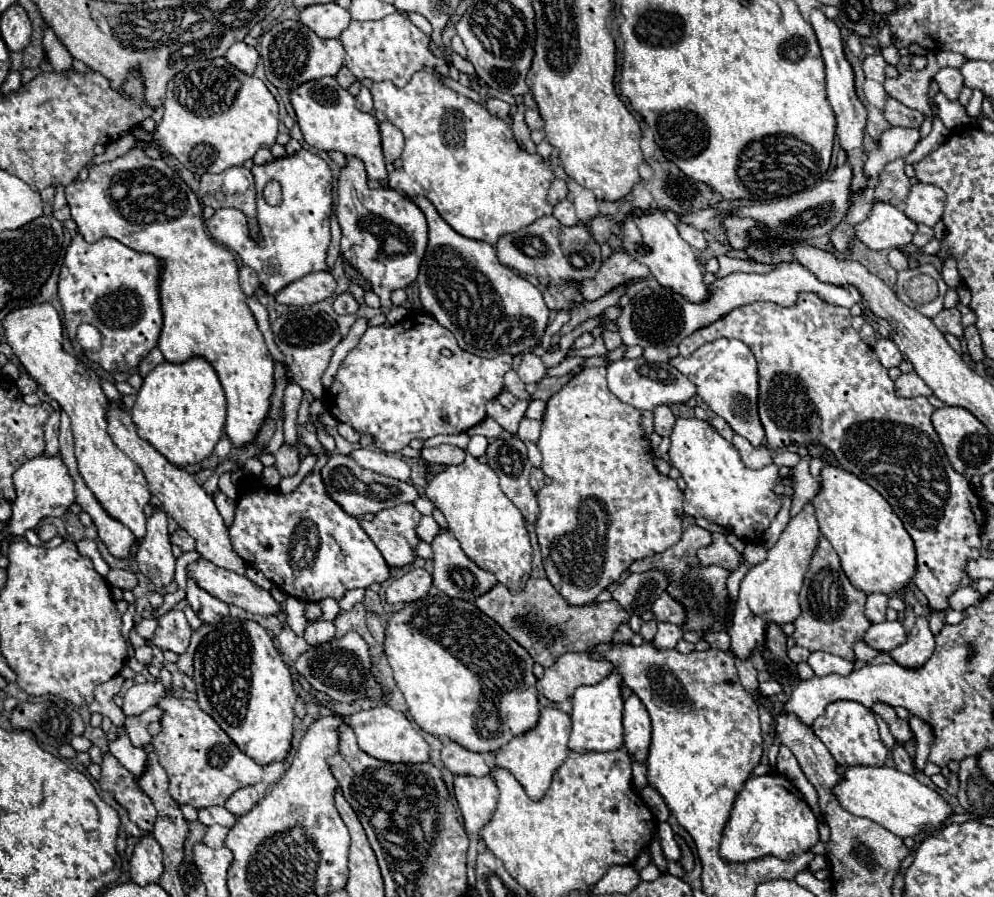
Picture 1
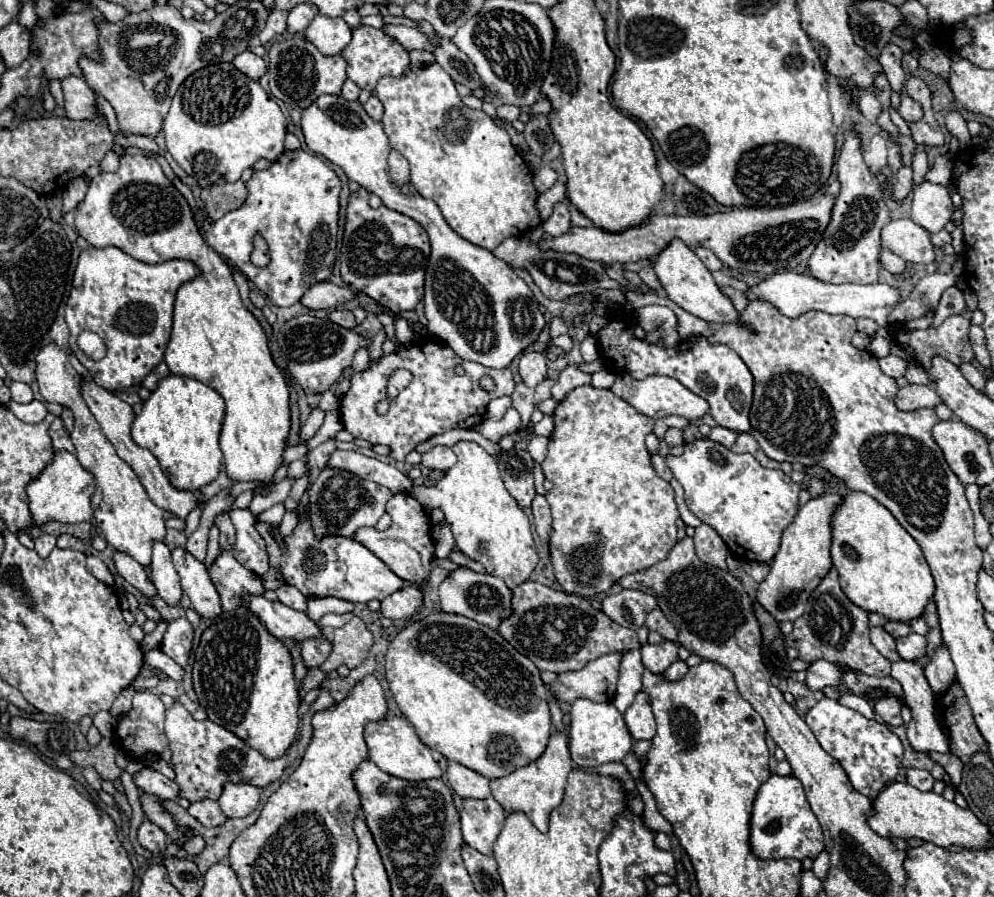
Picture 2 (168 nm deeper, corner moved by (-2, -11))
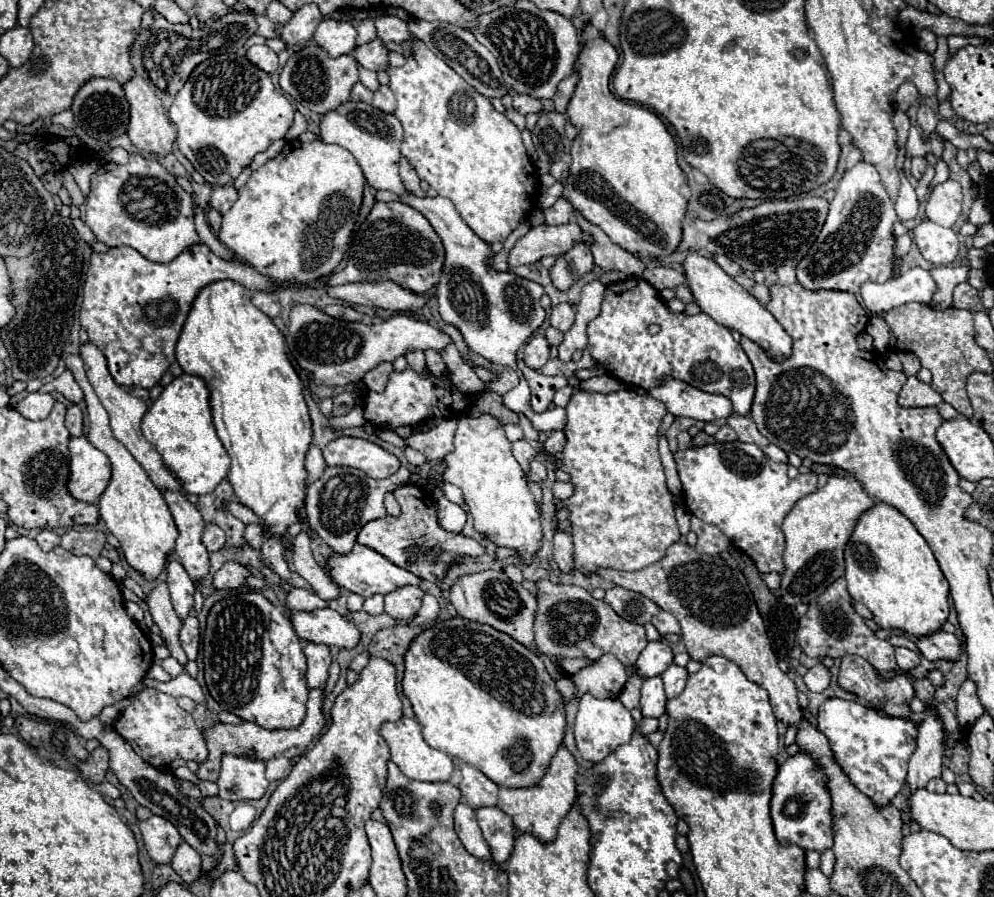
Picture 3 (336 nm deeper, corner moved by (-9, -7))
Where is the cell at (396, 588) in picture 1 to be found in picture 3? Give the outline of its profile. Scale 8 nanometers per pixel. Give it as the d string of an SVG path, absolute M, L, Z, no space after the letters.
M412 585L400 587L400 589L396 589L384 597L386 613L390 617L394 617L396 621L412 619L420 609L422 597L424 597L424 591L420 587L412 587Z

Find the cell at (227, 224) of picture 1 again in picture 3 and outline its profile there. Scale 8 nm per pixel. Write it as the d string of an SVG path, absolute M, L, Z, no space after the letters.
M320 139L300 143L288 141L280 155L266 161L252 171L248 183L238 191L238 199L232 209L222 217L222 229L218 239L234 251L234 255L250 263L262 275L272 277L278 285L304 285L332 273L342 261L348 239L358 219L364 193L364 173L350 151L340 145L330 145Z

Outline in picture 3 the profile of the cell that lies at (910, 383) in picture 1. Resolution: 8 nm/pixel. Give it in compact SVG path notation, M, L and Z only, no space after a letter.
M908 377L904 387L898 393L898 403L902 407L930 407L938 405L942 397L926 383L918 381L916 377Z

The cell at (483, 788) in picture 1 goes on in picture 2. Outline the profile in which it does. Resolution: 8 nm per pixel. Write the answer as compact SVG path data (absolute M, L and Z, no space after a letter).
M493 797L463 799L463 809L459 815L465 843L483 855L491 855L493 843L501 833L507 815L505 809Z

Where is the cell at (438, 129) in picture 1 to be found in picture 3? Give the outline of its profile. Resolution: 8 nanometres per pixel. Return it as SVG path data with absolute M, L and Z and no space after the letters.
M412 37L412 51L406 57L406 63L402 67L388 67L386 71L390 77L390 89L398 99L394 115L404 127L402 157L408 159L422 181L456 205L460 217L482 241L504 241L536 207L538 175L522 145L518 127L506 115L498 113L488 97L468 85L416 37Z

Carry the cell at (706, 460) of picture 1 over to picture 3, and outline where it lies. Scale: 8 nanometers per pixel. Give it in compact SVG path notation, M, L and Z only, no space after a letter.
M742 441L690 447L686 451L674 453L674 459L688 511L704 523L718 527L754 561L756 569L762 575L772 571L782 575L782 521L800 497L816 491L816 473L806 473L790 479L786 475L784 463L776 463L766 457L758 445Z

